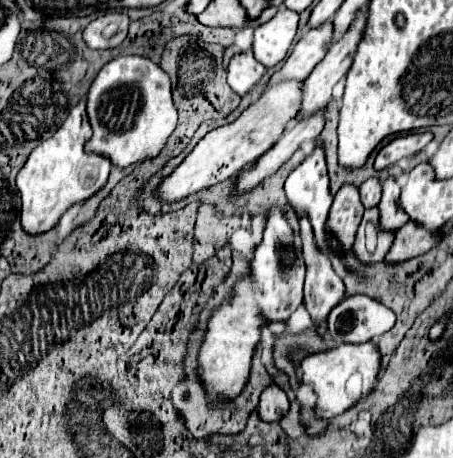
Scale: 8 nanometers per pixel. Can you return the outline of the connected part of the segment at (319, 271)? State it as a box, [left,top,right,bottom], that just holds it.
[300,218,344,328]

